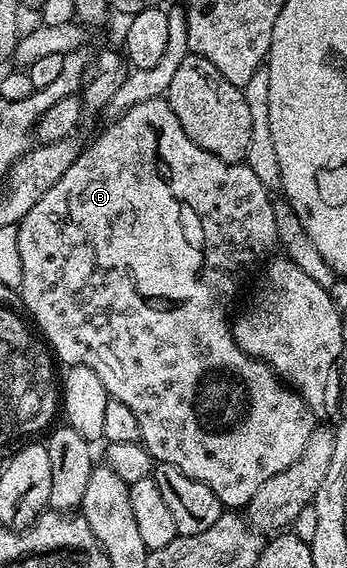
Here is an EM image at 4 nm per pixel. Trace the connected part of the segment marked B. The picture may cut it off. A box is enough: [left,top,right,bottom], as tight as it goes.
[16,98,318,507]

